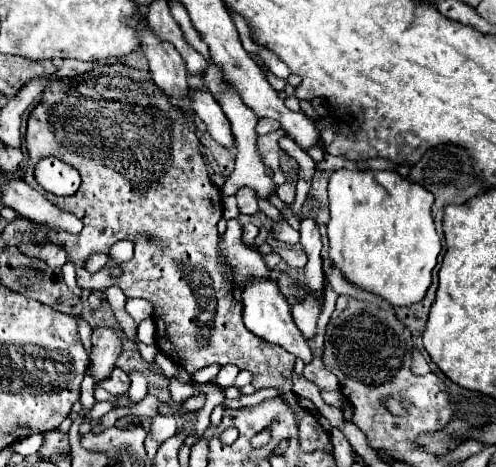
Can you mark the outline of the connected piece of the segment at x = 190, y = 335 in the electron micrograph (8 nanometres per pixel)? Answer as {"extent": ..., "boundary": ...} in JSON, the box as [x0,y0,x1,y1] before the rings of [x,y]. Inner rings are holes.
{"extent":[23,63,333,451],"boundary":[[[121,63],[97,67],[83,75],[61,79],[55,85],[51,85],[47,93],[43,93],[39,105],[29,115],[27,133],[25,133],[29,163],[23,171],[23,181],[35,189],[39,187],[33,181],[35,179],[33,169],[43,157],[57,157],[67,165],[79,169],[81,175],[81,187],[77,189],[77,193],[67,197],[49,197],[49,201],[55,201],[55,205],[59,205],[61,209],[75,213],[85,227],[79,235],[55,233],[49,229],[49,243],[57,243],[65,247],[69,261],[73,261],[77,267],[77,285],[81,289],[105,291],[107,287],[117,285],[123,289],[127,297],[143,297],[151,301],[155,305],[155,317],[153,317],[157,327],[155,343],[175,363],[185,367],[187,373],[193,373],[213,363],[219,365],[233,363],[239,369],[251,371],[255,375],[253,377],[255,389],[279,387],[283,391],[283,397],[297,413],[301,449],[331,451],[333,445],[329,441],[329,433],[317,423],[317,419],[307,409],[297,405],[295,395],[291,391],[289,371],[295,365],[295,355],[287,353],[279,345],[267,343],[265,339],[253,335],[243,325],[241,305],[231,289],[233,287],[231,269],[219,253],[221,235],[217,231],[217,223],[223,217],[223,197],[221,191],[209,179],[207,165],[195,135],[195,127],[187,125],[187,113],[183,113],[181,109],[173,109],[167,103],[167,99],[163,99],[163,105],[159,105],[161,95],[157,93],[155,83],[151,79],[141,79],[141,81],[135,81],[135,77],[131,77],[131,81],[129,77],[125,79],[127,81],[123,81],[121,75]],[[129,89],[141,89],[143,93],[137,95]],[[121,239],[129,239],[135,243],[135,257],[129,263],[119,265],[121,269],[119,277],[111,277],[111,269],[113,269],[111,263],[107,263],[97,273],[89,273],[85,269],[89,255],[93,253],[107,255],[111,245]]]}

